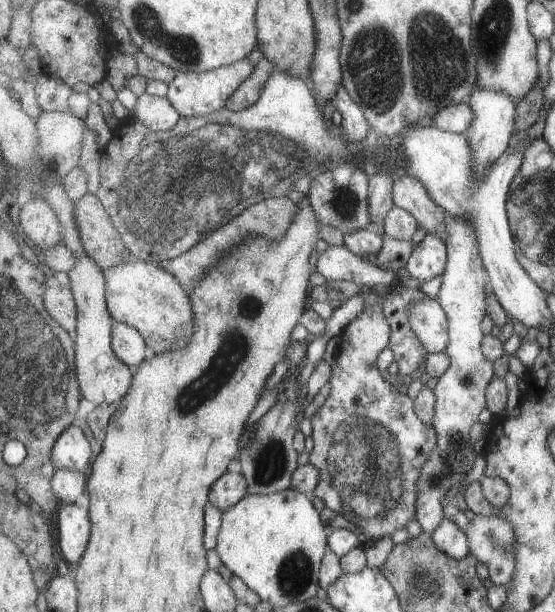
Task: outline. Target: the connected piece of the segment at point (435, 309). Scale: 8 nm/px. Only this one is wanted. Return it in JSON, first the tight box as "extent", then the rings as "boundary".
{"extent":[409,298,450,354],"boundary":[[[421,298],[409,306],[409,322],[427,354],[446,352],[450,343],[447,312],[436,298]]]}

